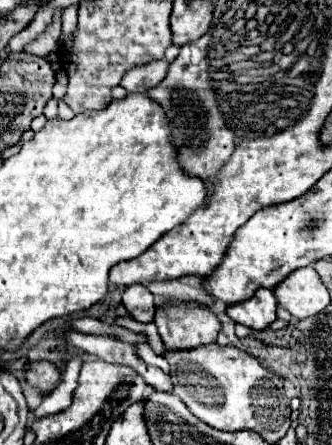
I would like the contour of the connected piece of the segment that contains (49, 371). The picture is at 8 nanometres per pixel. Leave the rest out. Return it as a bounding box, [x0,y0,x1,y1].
[26,362,62,396]

